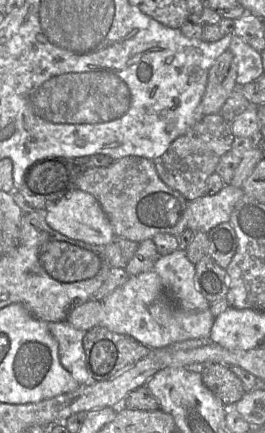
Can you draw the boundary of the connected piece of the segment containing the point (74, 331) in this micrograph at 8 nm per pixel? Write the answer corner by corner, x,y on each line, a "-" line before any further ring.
66,320
49,322
48,325
51,334
58,342
62,366
80,385
95,381
86,368
86,354
83,347
86,331
73,327

